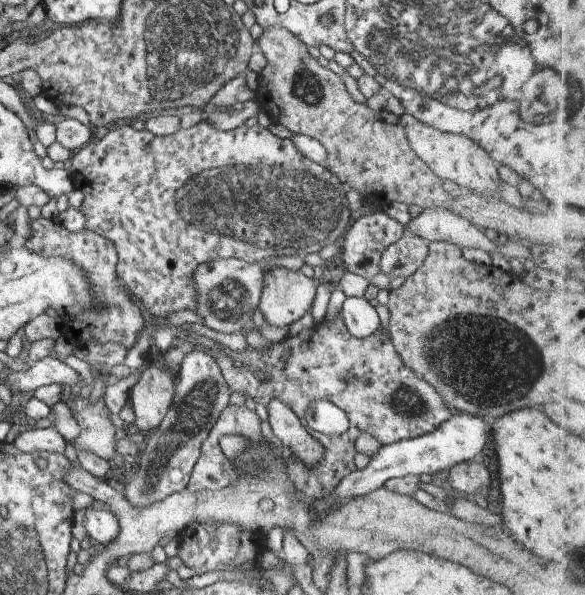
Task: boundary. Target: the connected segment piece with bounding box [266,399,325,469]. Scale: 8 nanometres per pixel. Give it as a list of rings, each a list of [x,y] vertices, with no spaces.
[[[272,399],[268,406],[269,420],[274,436],[284,448],[292,450],[292,461],[306,469],[315,469],[325,459],[324,445],[310,435],[302,420],[280,399]]]

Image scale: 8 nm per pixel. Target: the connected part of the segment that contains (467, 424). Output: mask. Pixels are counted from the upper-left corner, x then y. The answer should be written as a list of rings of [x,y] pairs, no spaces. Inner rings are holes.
[[[472,412],[459,413],[445,420],[431,433],[404,439],[386,446],[381,445],[364,469],[355,469],[345,476],[328,496],[314,499],[309,504],[309,513],[314,519],[323,519],[334,507],[348,504],[353,499],[365,497],[366,494],[384,487],[384,483],[388,479],[406,475],[415,475],[418,478],[420,474],[431,475],[454,468],[460,463],[472,462],[481,456],[484,446],[488,444],[488,438],[492,440],[491,424],[481,415],[477,417]]]

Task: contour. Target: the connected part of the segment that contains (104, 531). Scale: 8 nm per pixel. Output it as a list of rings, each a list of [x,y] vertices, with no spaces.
[[[86,508],[84,526],[89,537],[96,539],[105,547],[108,543],[119,538],[118,519],[108,508]]]

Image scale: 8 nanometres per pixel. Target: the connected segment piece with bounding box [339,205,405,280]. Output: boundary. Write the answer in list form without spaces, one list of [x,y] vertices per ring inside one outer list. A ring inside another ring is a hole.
[[[377,205],[375,210],[367,215],[361,214],[351,228],[346,230],[339,260],[340,266],[344,267],[348,273],[360,275],[368,280],[371,280],[380,272],[379,262],[386,247],[394,244],[405,233],[403,226],[390,218],[384,208]]]

